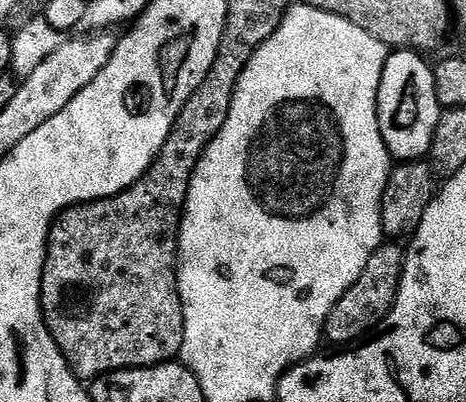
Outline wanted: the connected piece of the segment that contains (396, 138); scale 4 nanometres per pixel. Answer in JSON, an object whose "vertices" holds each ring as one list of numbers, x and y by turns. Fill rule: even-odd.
{"vertices":[[398,49,389,52,378,87,376,114,382,131,382,139,389,153,397,162,419,161,427,158,432,151,434,131,442,106,434,87,433,66,423,61,419,52]]}

